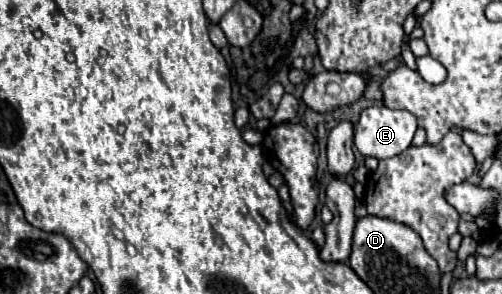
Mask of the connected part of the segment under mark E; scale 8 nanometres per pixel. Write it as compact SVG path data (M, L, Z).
M387 106L365 108L355 126L355 148L363 156L391 158L411 146L417 120L407 110Z

